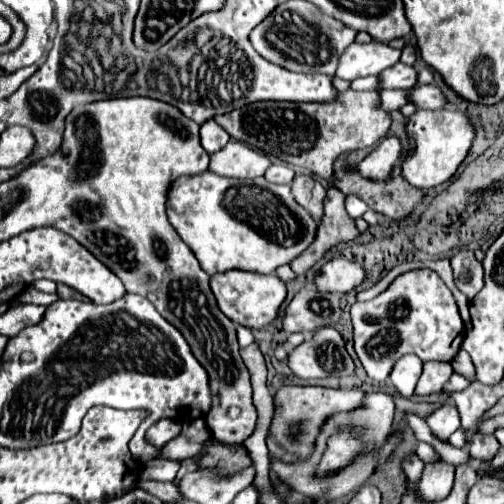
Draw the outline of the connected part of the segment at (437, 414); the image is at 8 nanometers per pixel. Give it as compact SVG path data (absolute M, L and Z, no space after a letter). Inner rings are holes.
M451 404L435 410L435 412L427 418L427 424L431 426L433 434L435 434L437 438L441 438L441 440L447 440L447 438L461 426L457 408L451 406Z

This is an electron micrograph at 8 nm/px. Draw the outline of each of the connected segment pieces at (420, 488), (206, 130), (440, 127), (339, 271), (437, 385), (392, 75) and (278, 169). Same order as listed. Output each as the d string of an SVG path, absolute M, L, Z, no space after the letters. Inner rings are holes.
M437 460L425 464L417 484L407 480L405 486L411 492L419 492L423 500L445 500L453 488L453 480L455 480L455 466Z
M215 120L203 122L199 132L201 132L201 146L203 146L209 154L221 150L221 148L229 142L227 132L223 132L223 128L219 128L219 124L215 124Z
M417 110L407 118L405 132L413 144L413 152L401 164L401 176L415 188L433 188L449 180L457 166L463 162L471 148L473 126L471 122L457 110Z
M335 258L323 264L321 274L315 276L315 286L319 292L339 292L345 294L359 286L365 278L363 268L357 262L345 258Z
M425 362L425 368L423 368L423 374L421 374L419 382L417 382L415 394L417 394L417 396L427 396L427 394L441 392L451 374L453 374L451 364Z
M403 62L383 70L379 74L379 90L407 90L417 84L417 72Z
M271 166L265 172L265 180L273 182L273 184L289 184L293 180L293 176L295 176L295 172L289 166Z

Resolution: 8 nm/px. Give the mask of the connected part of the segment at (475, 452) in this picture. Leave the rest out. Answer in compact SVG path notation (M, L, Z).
M475 432L469 440L469 454L471 458L483 462L483 460L493 460L493 456L499 450L499 442L495 440L493 434L481 434Z

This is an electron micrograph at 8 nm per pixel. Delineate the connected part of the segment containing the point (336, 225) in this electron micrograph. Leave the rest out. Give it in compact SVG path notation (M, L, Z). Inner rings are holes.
M337 188L327 190L327 198L323 202L323 218L319 222L315 240L311 242L311 246L301 256L297 256L289 264L295 274L305 274L335 244L347 242L347 240L353 240L359 236L359 230L355 228L351 216L345 212L343 200L345 200L345 196Z

